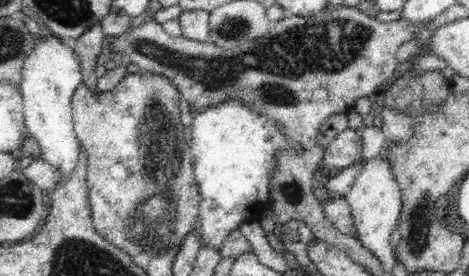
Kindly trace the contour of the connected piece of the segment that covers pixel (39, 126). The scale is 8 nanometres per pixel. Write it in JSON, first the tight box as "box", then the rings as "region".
{"box":[20,32,82,181],"region":[[[50,32],[44,38],[34,37],[33,51],[25,57],[21,69],[20,94],[24,105],[25,133],[30,133],[39,144],[40,158],[51,164],[51,168],[61,175],[61,181],[74,173],[79,159],[80,141],[74,130],[72,118],[72,97],[82,82],[80,62],[72,43],[64,42]]]}

